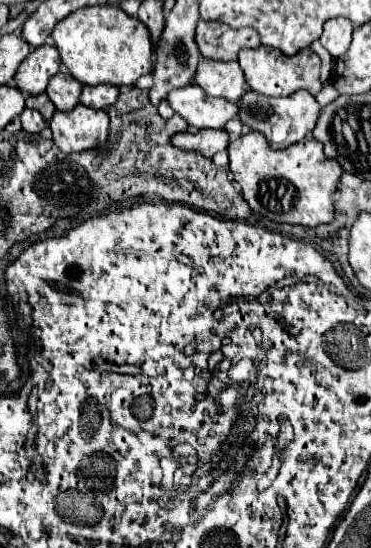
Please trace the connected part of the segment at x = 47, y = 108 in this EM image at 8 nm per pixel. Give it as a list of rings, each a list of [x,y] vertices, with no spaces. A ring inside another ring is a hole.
[[[46,94],[40,96],[26,96],[26,108],[34,108],[42,114],[42,118],[46,118],[46,122],[50,122],[52,114],[54,114],[54,104],[50,102],[50,98]]]

